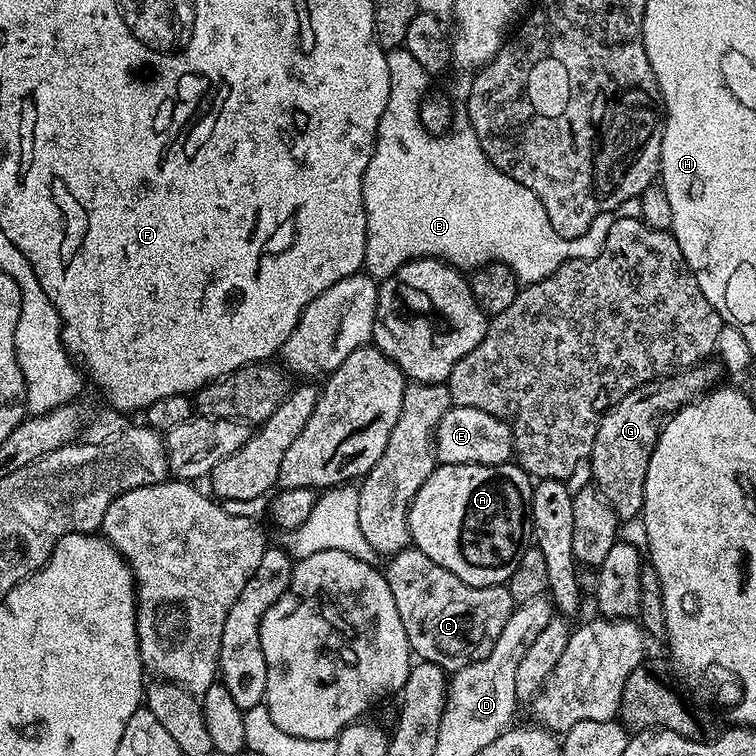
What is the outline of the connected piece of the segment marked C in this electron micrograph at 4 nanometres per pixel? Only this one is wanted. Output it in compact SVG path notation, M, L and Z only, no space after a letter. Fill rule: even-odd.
M415 546L403 548L401 552L395 553L386 567L390 594L394 594L394 602L398 606L398 614L402 618L402 626L406 626L406 638L408 647L420 660L429 660L445 670L464 668L467 664L473 664L476 660L486 658L498 642L498 634L502 634L502 626L510 618L513 610L512 595L508 593L507 587L502 584L494 586L470 586L462 582L450 570L438 566L422 550Z

